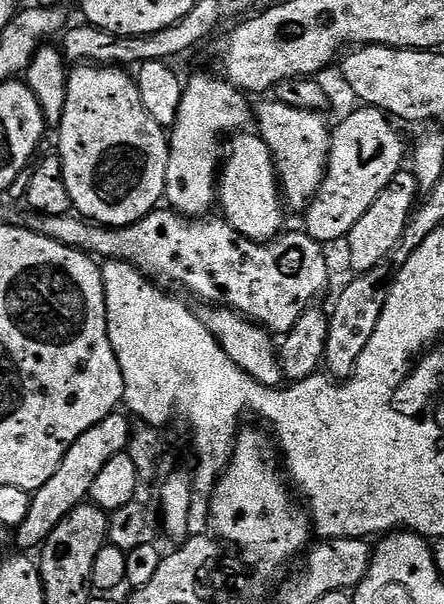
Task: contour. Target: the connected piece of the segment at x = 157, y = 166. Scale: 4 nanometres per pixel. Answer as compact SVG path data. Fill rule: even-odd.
M74 65L69 70L67 104L56 134L55 150L61 160L67 192L73 201L73 210L80 217L98 226L120 228L143 220L162 205L169 139L166 131L147 116L147 108L143 108L143 100L139 100L139 88L132 73L115 66Z

